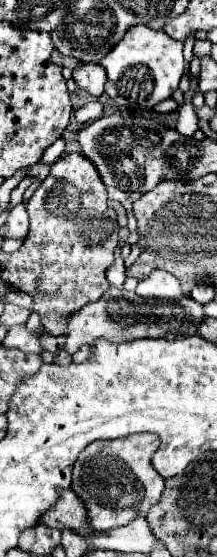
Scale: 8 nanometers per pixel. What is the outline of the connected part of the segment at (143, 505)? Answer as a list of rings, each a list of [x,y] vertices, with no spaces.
[[[130,434],[116,440],[88,444],[74,464],[72,490],[86,508],[92,530],[112,530],[138,516],[146,516],[164,490],[164,478],[154,470],[152,456],[160,446],[158,434]]]

